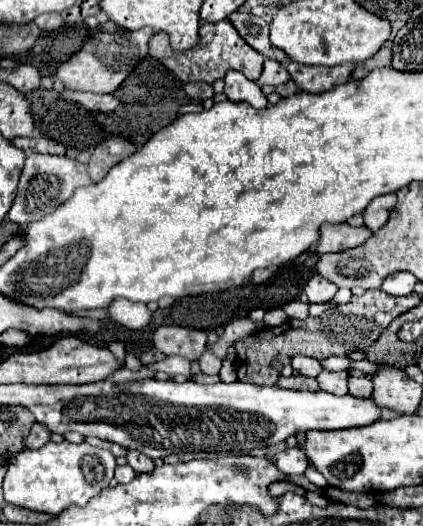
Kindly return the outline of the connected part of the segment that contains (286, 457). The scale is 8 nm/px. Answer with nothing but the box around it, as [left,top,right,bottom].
[272,447,308,475]

